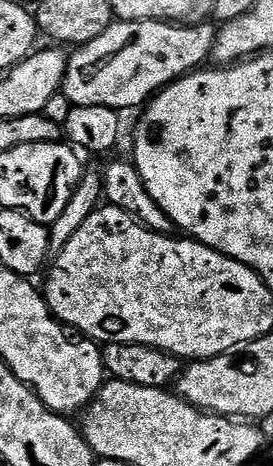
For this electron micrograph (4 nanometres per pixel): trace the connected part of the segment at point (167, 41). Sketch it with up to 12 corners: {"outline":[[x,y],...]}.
{"outline":[[113,21],[68,55],[72,107],[143,108],[217,24]]}

